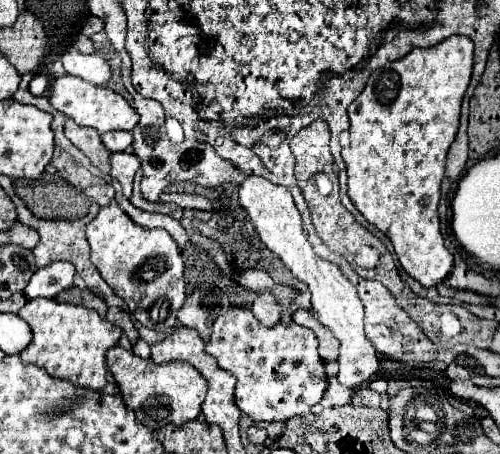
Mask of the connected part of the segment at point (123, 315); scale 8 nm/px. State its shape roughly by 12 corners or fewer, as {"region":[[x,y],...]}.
{"region":[[110,308],[106,318],[120,326],[132,346],[138,340],[138,332],[128,312],[122,308]]}

